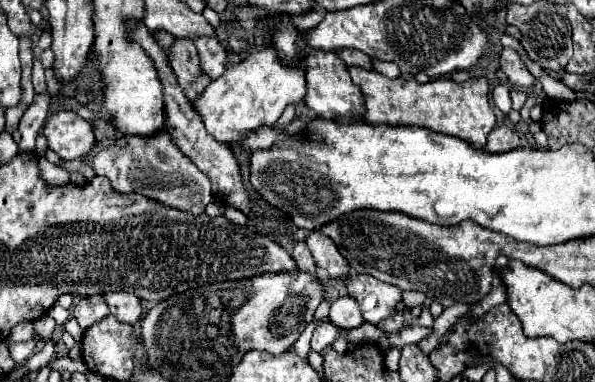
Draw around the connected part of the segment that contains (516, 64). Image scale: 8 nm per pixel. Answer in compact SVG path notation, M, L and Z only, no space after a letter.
M505 48L501 54L501 70L507 74L509 82L521 88L531 88L533 86L533 76L527 70L525 62L521 60L521 56L517 54L517 50L513 48Z

